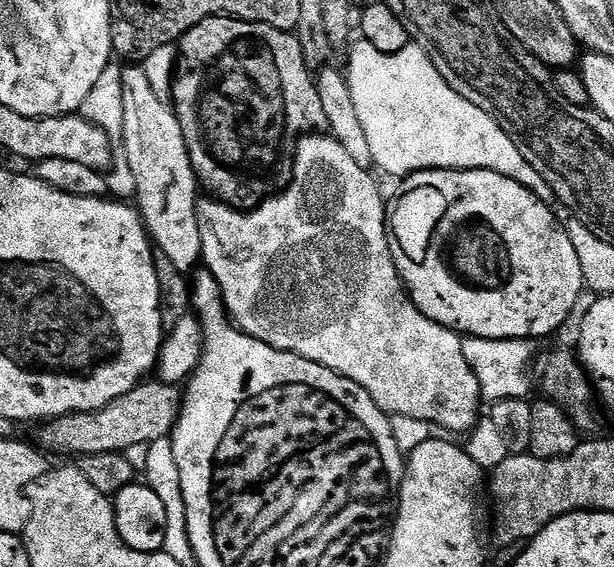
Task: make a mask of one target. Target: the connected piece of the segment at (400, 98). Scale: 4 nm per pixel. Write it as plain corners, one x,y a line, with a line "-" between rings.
359,40
345,65
345,77
353,96
353,108
357,108
361,128
365,128
365,137
369,140
369,152
373,152
378,169
383,169
387,174
396,174
399,180
416,170
492,170
517,180
517,184
536,194
542,202
551,204
556,201
553,188
549,188
543,177
523,159
497,120
481,112
481,108
469,104
465,96
453,92
420,46
408,44
396,54
382,54
369,41

